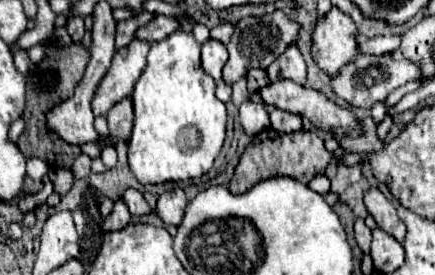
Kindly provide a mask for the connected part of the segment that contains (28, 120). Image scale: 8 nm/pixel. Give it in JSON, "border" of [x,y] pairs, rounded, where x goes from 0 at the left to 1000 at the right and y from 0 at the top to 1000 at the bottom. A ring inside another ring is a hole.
{"border":[[[163,160],[154,175],[126,175],[113,167],[108,189],[108,218],[85,233],[76,262],[62,269],[62,393],[57,393],[57,480],[44,495],[39,531],[53,553],[57,575],[94,575],[103,582],[117,611],[163,611],[168,582],[186,560],[182,531],[168,524],[126,524],[122,516],[122,487],[136,495],[131,480],[122,480],[108,458],[108,407],[131,385],[145,364],[159,364],[168,349],[168,320],[177,313],[177,298],[191,284],[195,240],[205,225],[205,196],[186,160]]]}

